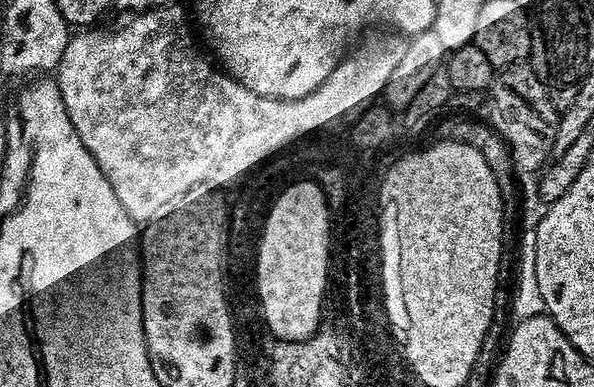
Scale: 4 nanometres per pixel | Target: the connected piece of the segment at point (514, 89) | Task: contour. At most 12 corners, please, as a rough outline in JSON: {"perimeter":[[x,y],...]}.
{"perimeter":[[531,65],[505,66],[487,121],[517,175],[543,171],[560,123]]}

